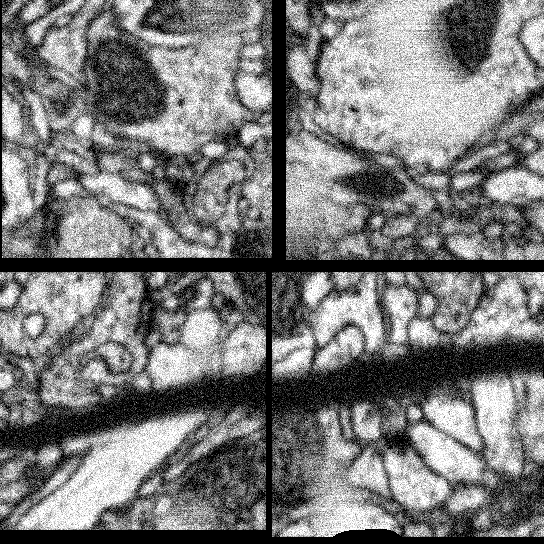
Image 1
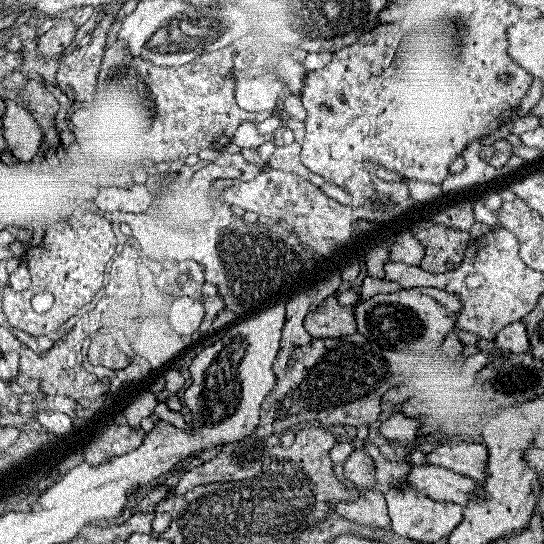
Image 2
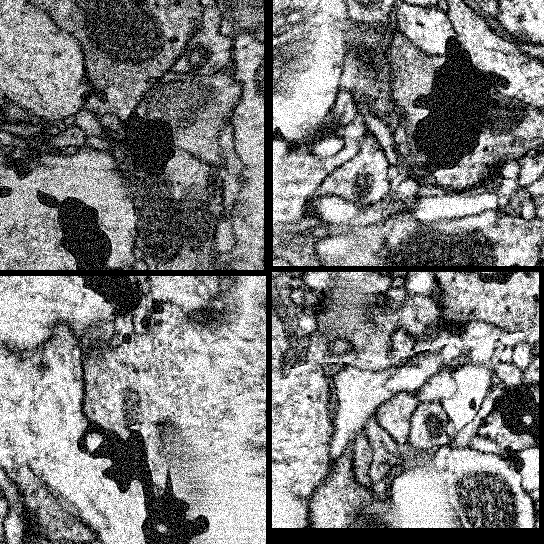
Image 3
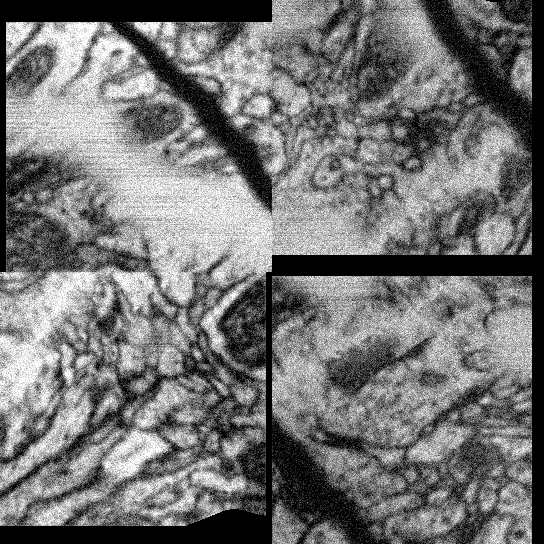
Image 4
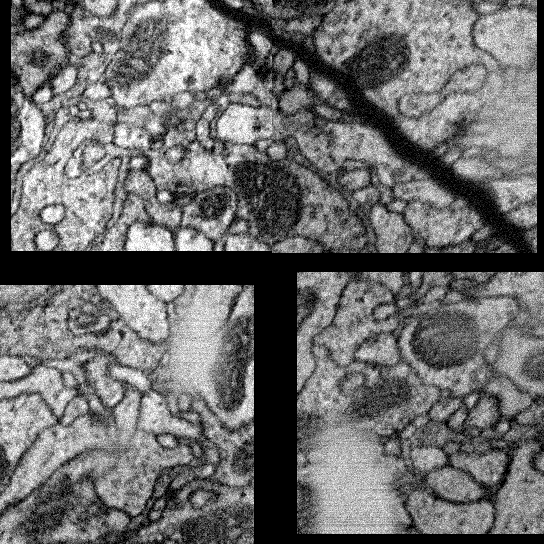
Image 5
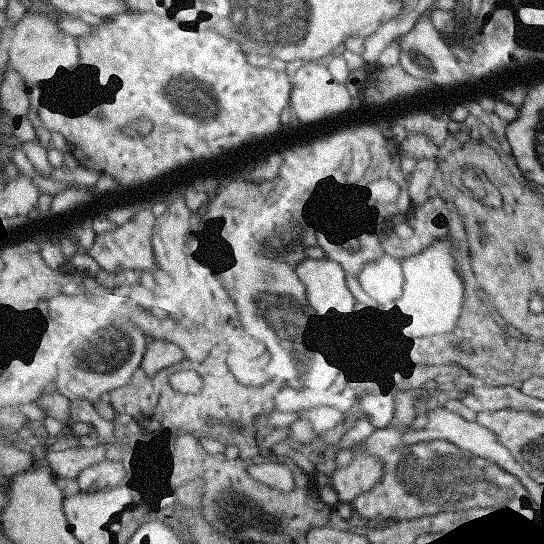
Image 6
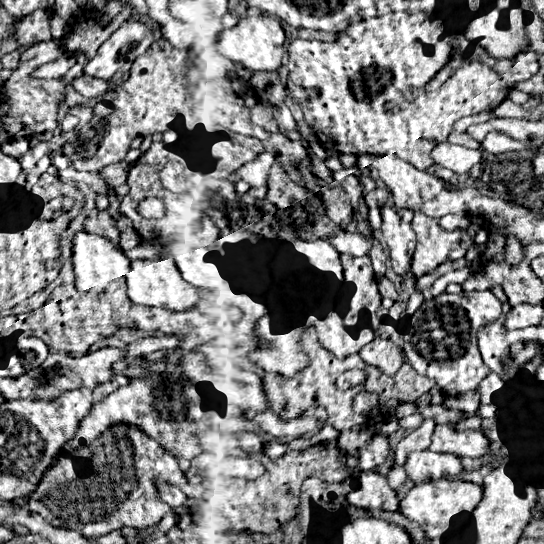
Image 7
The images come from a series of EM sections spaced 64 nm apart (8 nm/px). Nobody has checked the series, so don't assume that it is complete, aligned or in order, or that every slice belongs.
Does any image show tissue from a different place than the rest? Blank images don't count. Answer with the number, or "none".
3

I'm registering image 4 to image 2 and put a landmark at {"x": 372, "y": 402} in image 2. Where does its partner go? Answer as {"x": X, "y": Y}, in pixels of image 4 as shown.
{"x": 161, "y": 145}

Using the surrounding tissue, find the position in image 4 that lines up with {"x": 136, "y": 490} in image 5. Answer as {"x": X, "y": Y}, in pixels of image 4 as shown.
{"x": 182, "y": 424}

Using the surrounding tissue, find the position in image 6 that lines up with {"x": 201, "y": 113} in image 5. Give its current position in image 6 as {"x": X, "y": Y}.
{"x": 360, "y": 145}

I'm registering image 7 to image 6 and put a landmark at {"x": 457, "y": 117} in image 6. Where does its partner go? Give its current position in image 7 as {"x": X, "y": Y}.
{"x": 65, "y": 156}

